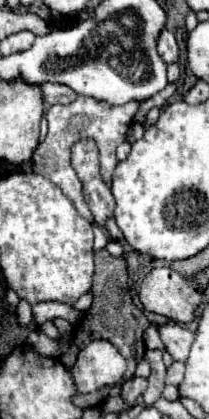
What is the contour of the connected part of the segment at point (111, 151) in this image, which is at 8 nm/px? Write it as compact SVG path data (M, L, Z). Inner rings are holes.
M78 96L74 102L70 104L52 104L46 106L46 120L48 120L48 136L46 140L38 146L38 150L34 152L32 158L32 170L36 174L46 176L52 184L56 184L58 188L62 188L62 192L74 202L76 210L92 222L92 214L84 202L82 196L82 186L80 180L74 174L74 168L70 166L70 146L80 140L80 138L92 138L98 148L100 148L100 170L102 170L102 178L106 184L110 184L112 172L118 164L116 158L116 148L126 140L126 132L130 130L132 122L134 122L134 114L138 110L138 102L128 102L122 106L110 106L106 102L98 102L94 98L88 96Z

